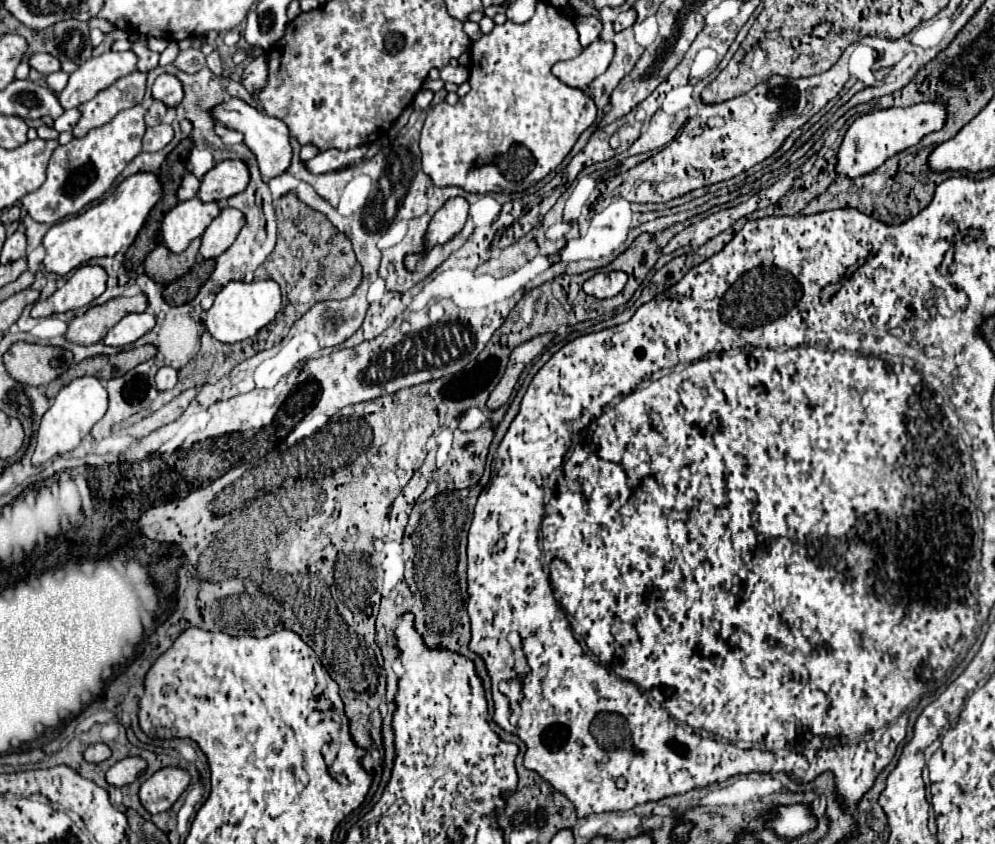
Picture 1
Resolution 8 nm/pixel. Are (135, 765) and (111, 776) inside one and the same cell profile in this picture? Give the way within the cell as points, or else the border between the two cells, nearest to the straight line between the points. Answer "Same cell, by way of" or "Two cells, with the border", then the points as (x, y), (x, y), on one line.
Same cell, by way of (123, 774)

